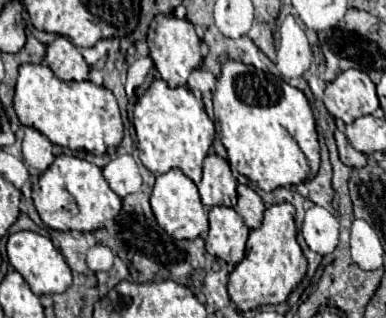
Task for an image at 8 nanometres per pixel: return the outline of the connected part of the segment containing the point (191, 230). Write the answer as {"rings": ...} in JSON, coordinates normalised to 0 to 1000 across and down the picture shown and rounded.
{"rings":[[[451,528],[420,553],[404,553],[404,579],[399,579],[399,597],[389,616],[389,648],[394,648],[394,667],[399,667],[415,717],[425,717],[440,742],[451,742],[461,755],[513,748],[539,730],[539,667],[528,660],[528,648],[518,635],[513,591],[461,528]]]}

